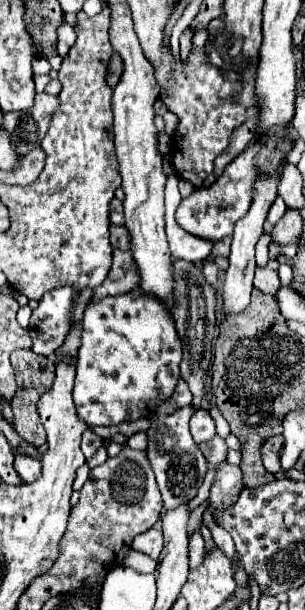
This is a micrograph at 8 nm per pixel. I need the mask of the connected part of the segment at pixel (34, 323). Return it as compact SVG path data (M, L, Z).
M70 287L48 291L32 311L28 329L34 353L52 355L64 343L71 329L72 295Z

